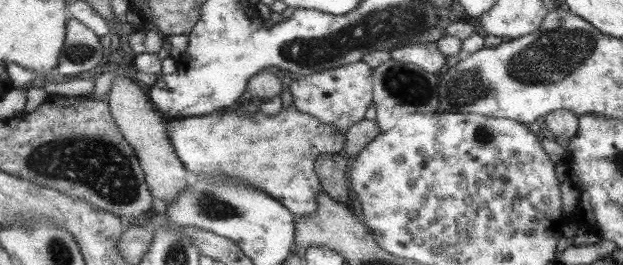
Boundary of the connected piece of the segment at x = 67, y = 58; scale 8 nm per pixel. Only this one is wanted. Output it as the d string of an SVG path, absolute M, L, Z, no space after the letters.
M70 19L60 62L55 71L62 76L75 76L79 72L89 72L103 60L103 46L100 35L79 20Z

